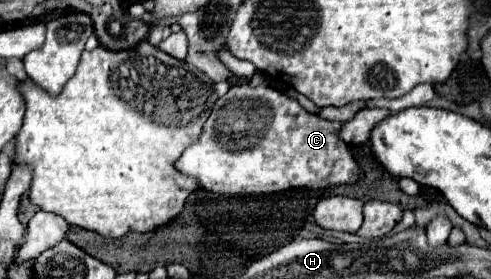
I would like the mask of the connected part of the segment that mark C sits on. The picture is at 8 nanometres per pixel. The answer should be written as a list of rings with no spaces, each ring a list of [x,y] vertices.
[[[237,84],[217,100],[199,142],[189,146],[175,166],[187,176],[195,176],[201,188],[219,194],[273,194],[289,188],[327,190],[339,184],[355,184],[359,180],[359,164],[351,148],[337,138],[337,130],[341,130],[341,122],[309,114],[295,98],[275,88]]]

